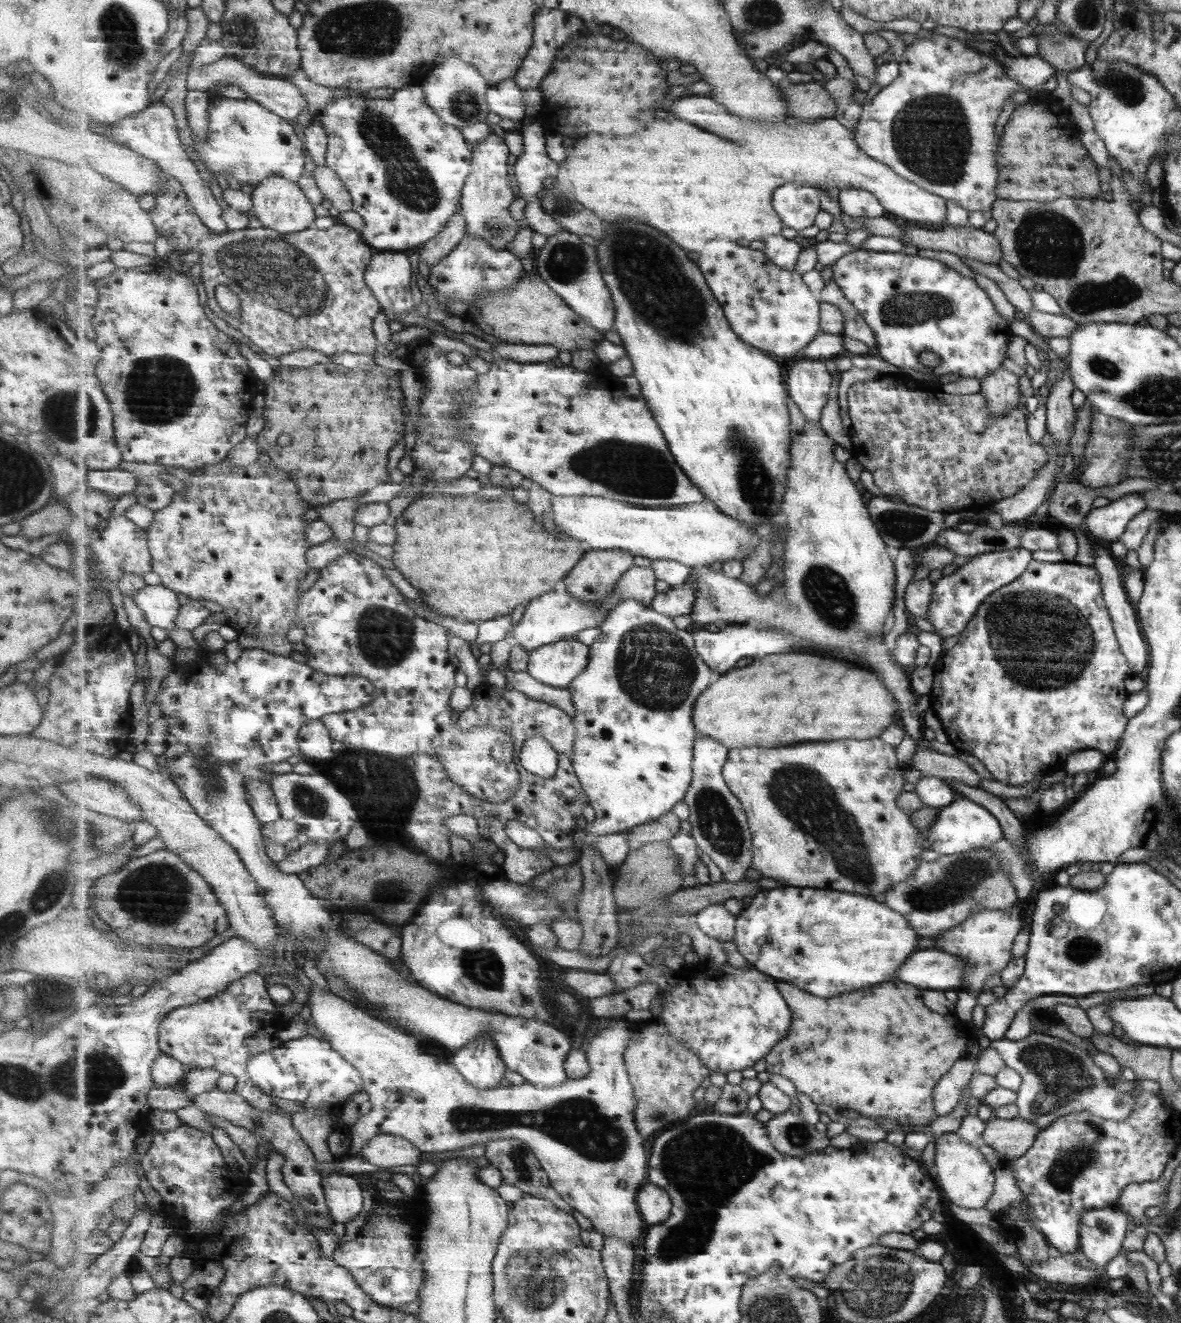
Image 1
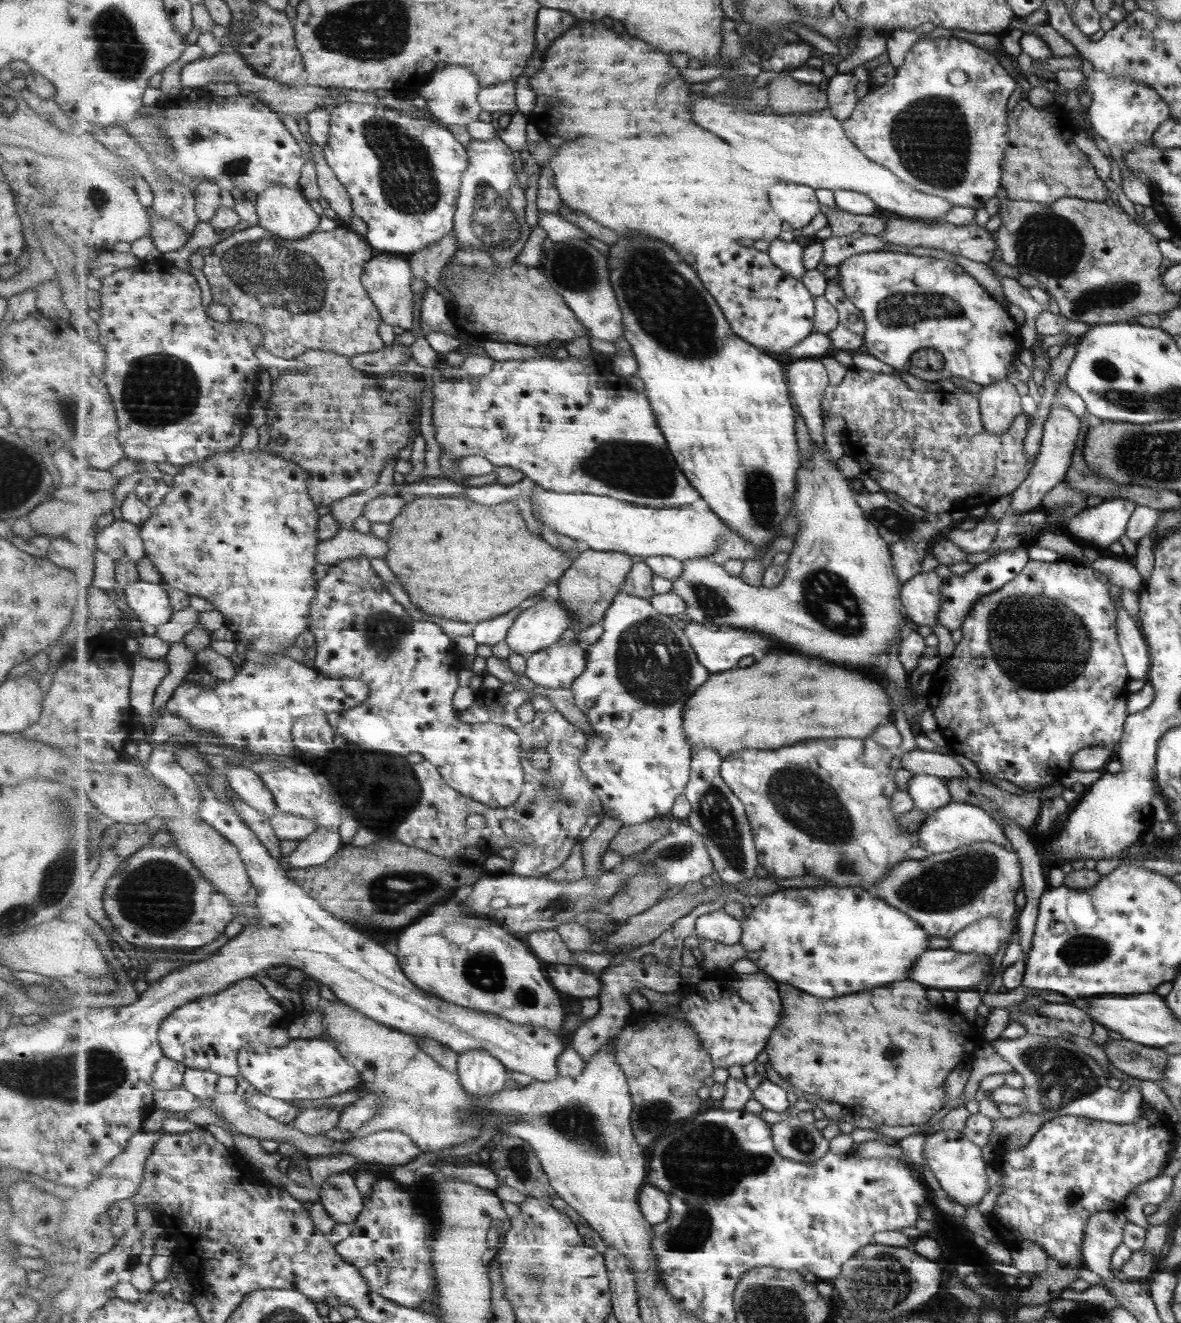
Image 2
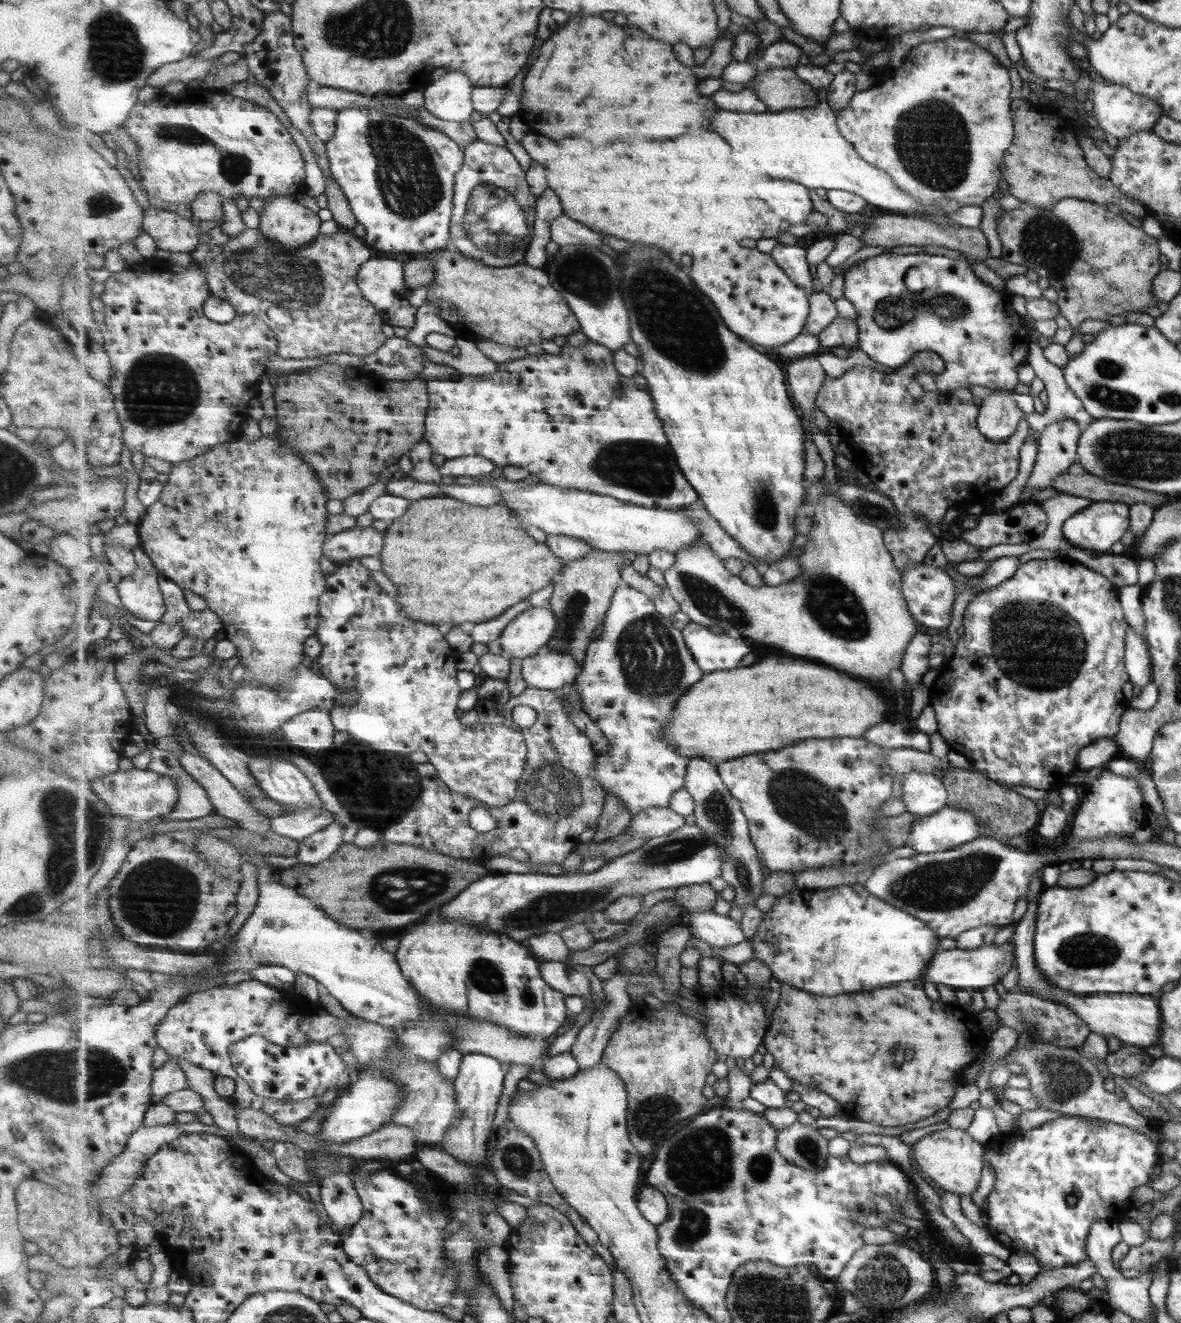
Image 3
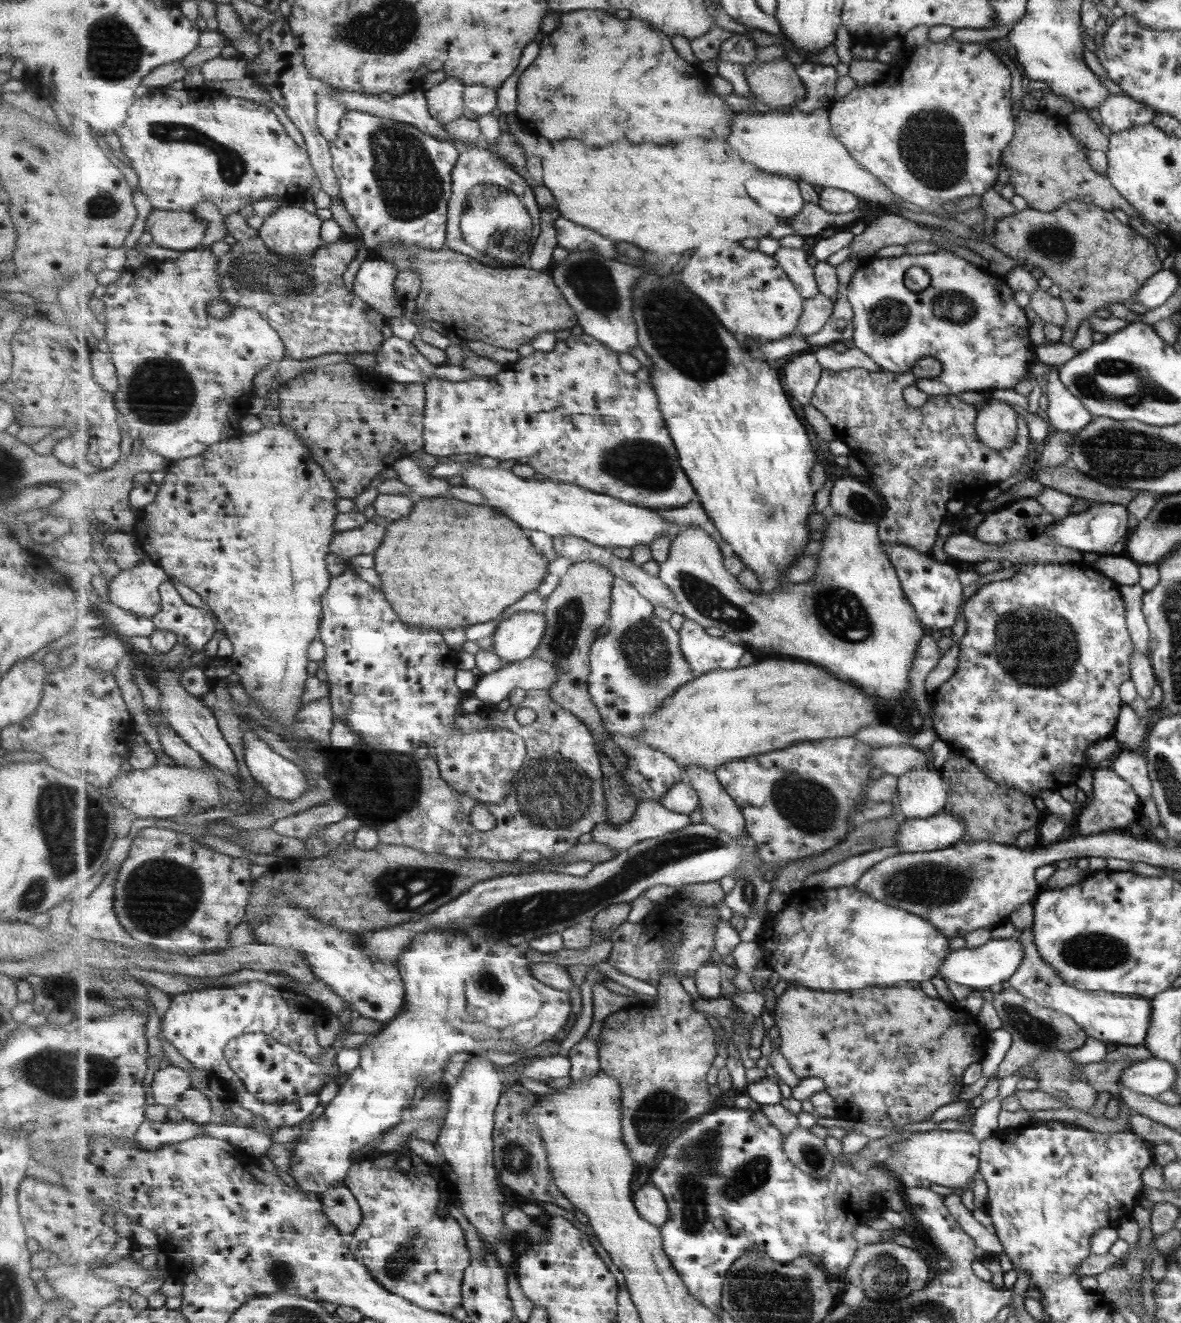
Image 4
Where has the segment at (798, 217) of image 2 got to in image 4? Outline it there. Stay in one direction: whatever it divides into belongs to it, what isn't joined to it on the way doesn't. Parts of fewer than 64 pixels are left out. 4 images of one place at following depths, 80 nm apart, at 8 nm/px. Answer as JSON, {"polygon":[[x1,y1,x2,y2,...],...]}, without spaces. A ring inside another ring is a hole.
{"polygon":[[759,172,749,180,749,194,763,208,788,222,803,210,805,199,801,195,799,182,789,176,775,176]]}

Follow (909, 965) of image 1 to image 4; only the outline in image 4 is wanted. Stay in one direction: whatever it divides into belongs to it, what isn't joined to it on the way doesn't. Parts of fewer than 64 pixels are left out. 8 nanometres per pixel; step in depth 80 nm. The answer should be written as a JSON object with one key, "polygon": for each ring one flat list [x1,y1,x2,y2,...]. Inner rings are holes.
{"polygon":[[1016,935,1003,939,990,938,987,943,977,948,963,947,951,950,941,963,937,977,968,986,975,991,982,991,993,984,1007,982,1009,976,1019,968,1021,958,1023,958,1023,950,1024,948]]}

